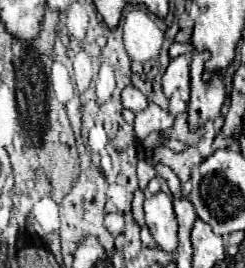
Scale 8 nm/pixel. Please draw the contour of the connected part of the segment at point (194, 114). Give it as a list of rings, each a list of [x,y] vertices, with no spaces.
[[[195,53],[191,61],[191,97],[187,103],[187,123],[191,131],[197,131],[207,121],[217,119],[223,101],[225,101],[225,87],[219,77],[213,77],[209,83],[201,79],[203,63],[209,59],[209,53]]]

